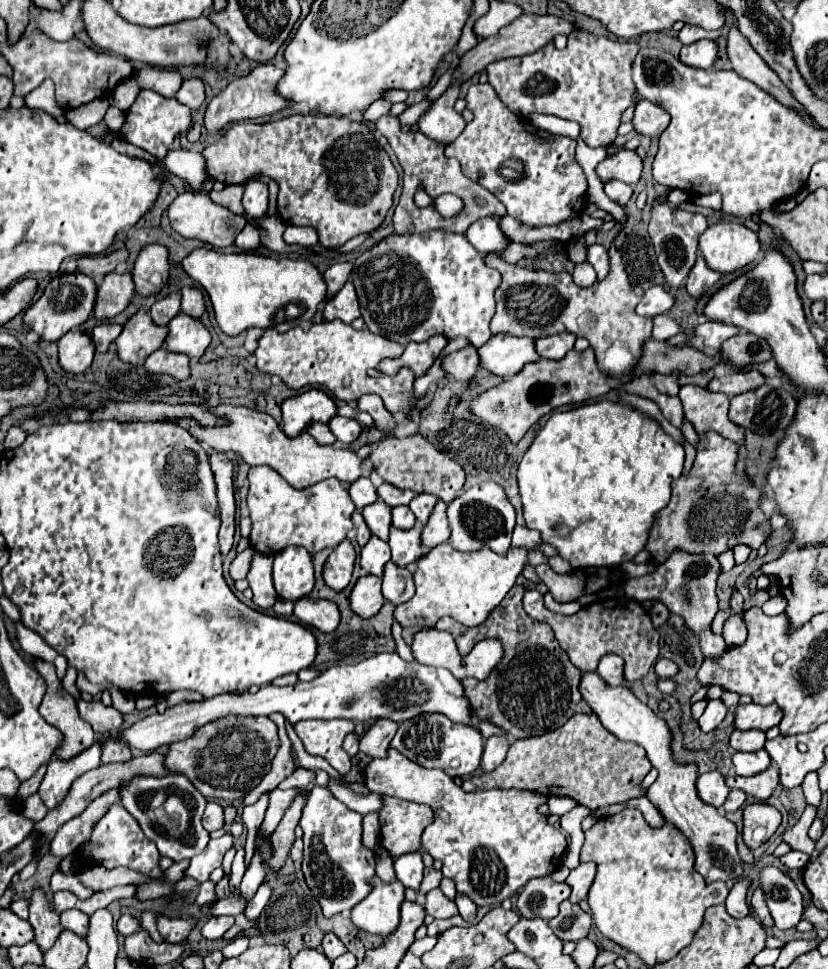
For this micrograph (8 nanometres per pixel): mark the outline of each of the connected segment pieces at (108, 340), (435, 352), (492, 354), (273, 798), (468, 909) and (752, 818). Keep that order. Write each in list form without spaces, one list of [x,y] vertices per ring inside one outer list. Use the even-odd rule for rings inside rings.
[[[100,324],[92,330],[92,342],[96,344],[96,352],[106,352],[108,346],[120,336],[120,324]]]
[[[436,334],[432,338],[428,338],[426,342],[410,342],[402,356],[394,358],[394,360],[382,360],[378,368],[374,368],[372,372],[378,376],[378,374],[388,374],[388,376],[394,376],[398,374],[402,368],[410,368],[414,372],[414,376],[424,376],[428,372],[428,368],[438,360],[440,352],[446,348],[448,340],[442,336],[442,334]]]
[[[496,334],[478,348],[480,368],[494,376],[510,378],[518,374],[528,362],[536,362],[532,338],[512,338],[510,334]]]
[[[290,788],[290,790],[272,790],[270,792],[270,804],[262,822],[262,834],[272,834],[274,828],[278,826],[278,822],[282,820],[284,812],[290,808],[290,804],[294,802],[296,796],[300,794],[308,794],[306,788]]]
[[[456,894],[456,906],[458,906],[458,910],[460,910],[460,916],[466,920],[466,922],[472,922],[474,918],[476,918],[476,904],[468,898],[468,896],[464,896],[464,894]]]
[[[768,804],[744,808],[744,844],[754,850],[764,844],[780,826],[780,812]]]

